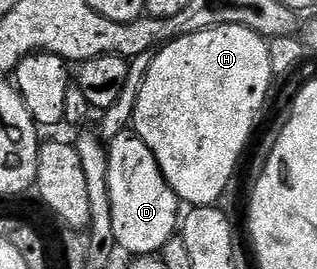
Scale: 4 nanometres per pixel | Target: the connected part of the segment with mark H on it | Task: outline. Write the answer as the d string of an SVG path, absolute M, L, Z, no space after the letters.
M225 25L224 27L205 29L201 33L193 33L180 39L174 39L172 43L166 43L164 47L155 52L155 60L149 66L144 84L141 85L141 93L135 102L133 131L141 141L145 141L145 145L149 145L153 157L157 157L157 165L161 169L161 173L167 178L168 185L175 190L175 194L184 204L191 207L210 207L220 202L219 198L226 193L227 186L230 185L231 178L234 177L235 170L239 167L239 158L242 157L243 150L246 149L247 142L250 141L251 134L255 131L255 122L258 121L259 114L262 113L263 106L267 103L267 94L271 91L271 83L275 82L273 61L269 59L268 40L253 29L241 25Z

